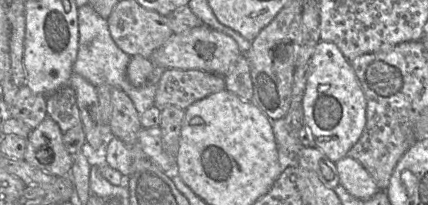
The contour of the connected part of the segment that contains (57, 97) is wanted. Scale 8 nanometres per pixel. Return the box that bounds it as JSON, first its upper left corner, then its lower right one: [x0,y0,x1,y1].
[46,86,81,131]

